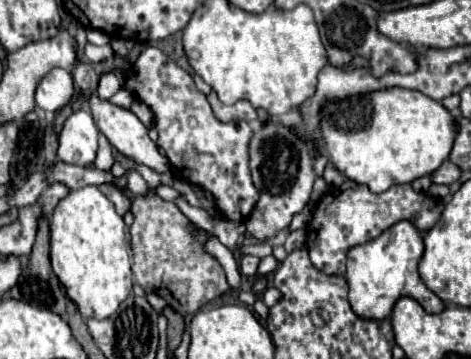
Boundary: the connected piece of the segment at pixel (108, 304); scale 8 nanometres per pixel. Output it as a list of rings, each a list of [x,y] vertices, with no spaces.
[[[98,187],[70,191],[50,217],[50,261],[66,295],[76,303],[80,315],[106,319],[132,293],[130,253],[126,225],[114,205]]]

